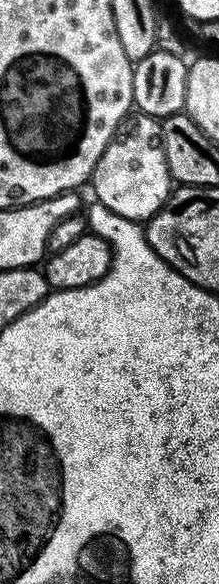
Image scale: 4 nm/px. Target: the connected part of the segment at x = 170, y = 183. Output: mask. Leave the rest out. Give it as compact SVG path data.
M145 116L140 119L141 130L150 134L149 147L133 146L137 138L129 134L125 142L129 146L120 146L120 141L109 143L109 149L103 152L96 170L93 171L91 187L97 195L96 201L102 202L111 212L127 220L141 224L158 214L168 200L175 183L169 174L165 149L161 146L161 127L154 119Z

